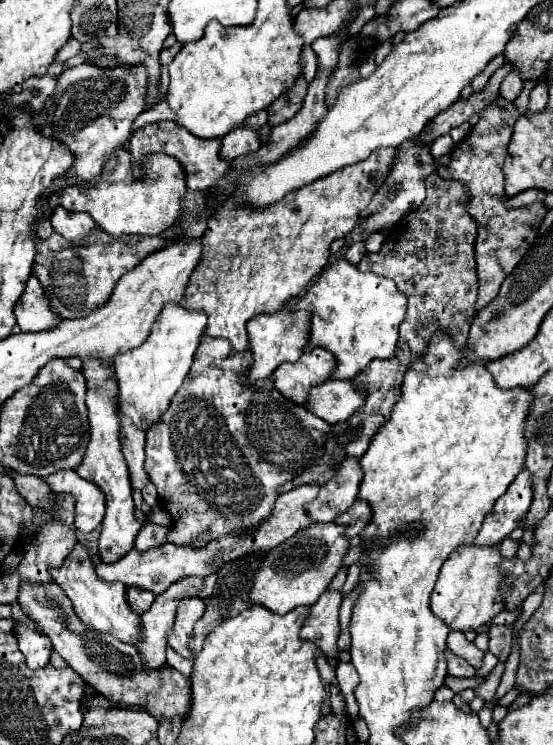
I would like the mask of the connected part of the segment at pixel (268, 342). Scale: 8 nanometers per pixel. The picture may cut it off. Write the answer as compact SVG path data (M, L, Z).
M277 311L269 315L257 315L247 323L249 349L253 353L253 365L249 367L249 383L257 383L273 375L273 371L285 361L297 361L309 337L309 313L307 311Z

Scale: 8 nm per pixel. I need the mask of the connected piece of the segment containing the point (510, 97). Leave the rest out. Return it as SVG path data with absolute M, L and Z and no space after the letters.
M511 71L511 73L503 79L503 83L501 83L501 87L499 87L499 95L501 95L503 99L507 99L507 101L515 101L515 97L519 95L521 89L523 89L523 83L521 83L519 73L517 73L517 71Z

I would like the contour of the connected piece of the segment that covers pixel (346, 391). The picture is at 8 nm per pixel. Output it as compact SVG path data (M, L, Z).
M333 381L321 383L321 387L313 387L309 391L309 403L305 409L313 409L317 417L327 423L347 421L365 401L365 393L353 387L353 381Z

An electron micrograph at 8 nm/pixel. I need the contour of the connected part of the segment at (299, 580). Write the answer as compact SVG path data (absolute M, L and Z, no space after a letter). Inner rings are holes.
M311 523L307 529L297 531L293 537L271 549L263 557L257 577L253 579L253 587L249 591L251 605L261 605L279 615L285 615L301 605L313 605L339 571L349 549L349 541L341 537L343 531L343 525Z

